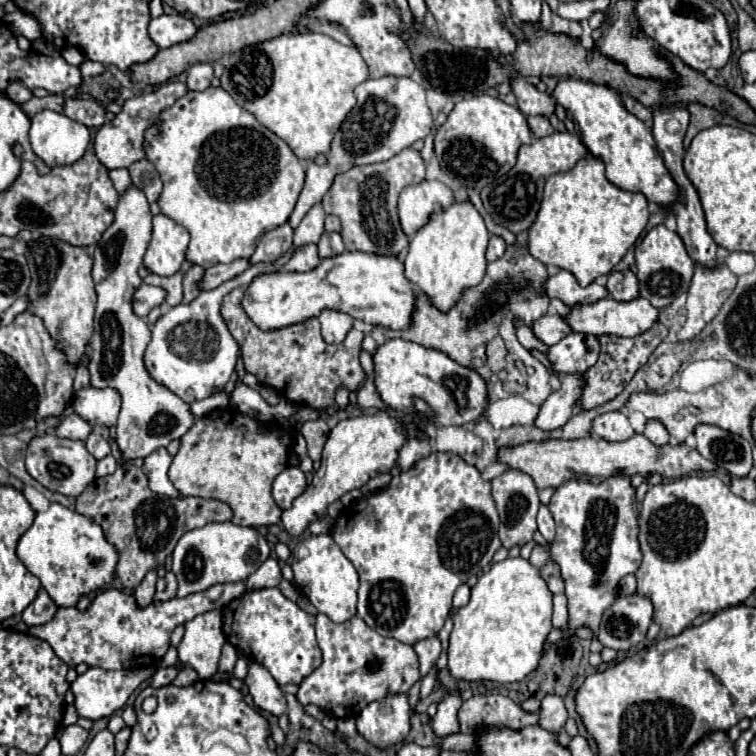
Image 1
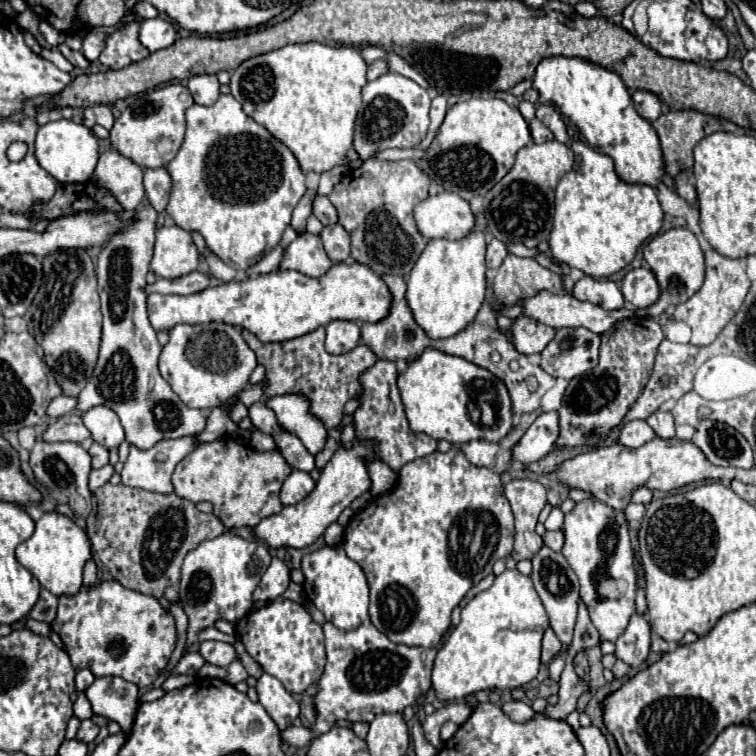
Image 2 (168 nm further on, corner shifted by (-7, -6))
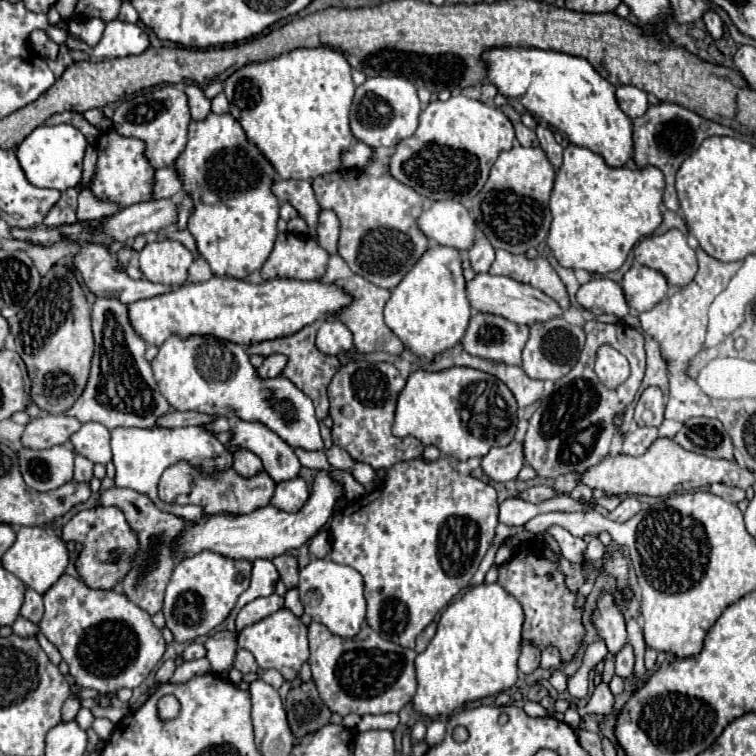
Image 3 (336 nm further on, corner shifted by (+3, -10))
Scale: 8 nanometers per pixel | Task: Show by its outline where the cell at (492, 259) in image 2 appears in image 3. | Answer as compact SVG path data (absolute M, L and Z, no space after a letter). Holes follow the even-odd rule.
M486 236L478 238L474 246L468 250L470 266L474 272L488 272L492 262L494 262L494 248Z

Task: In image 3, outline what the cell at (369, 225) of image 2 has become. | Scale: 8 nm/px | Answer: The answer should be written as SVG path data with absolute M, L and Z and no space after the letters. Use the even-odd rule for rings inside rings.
M372 162L362 172L336 170L312 182L320 208L334 210L340 218L338 254L350 270L368 282L392 290L414 268L428 248L428 238L416 220L422 214L422 196L390 178L384 164Z

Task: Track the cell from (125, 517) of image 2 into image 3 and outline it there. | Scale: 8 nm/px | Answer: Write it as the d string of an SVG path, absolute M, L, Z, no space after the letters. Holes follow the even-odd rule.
M110 488L104 490L100 496L102 506L118 506L124 514L126 520L130 522L132 530L138 534L138 540L142 544L142 550L136 554L134 558L134 566L130 570L130 574L126 576L122 590L124 594L130 598L130 602L134 602L138 608L146 610L150 616L154 616L156 612L162 610L162 598L164 598L164 588L170 580L172 568L176 564L174 554L172 554L172 544L176 540L176 536L182 532L182 528L186 526L182 518L174 516L174 514L166 514L160 512L150 498L146 498L144 494L138 494L134 490L128 488Z

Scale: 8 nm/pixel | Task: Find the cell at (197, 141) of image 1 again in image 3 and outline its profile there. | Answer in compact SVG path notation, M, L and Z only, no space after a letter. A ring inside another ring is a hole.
M214 112L202 122L192 120L188 144L176 168L182 174L184 190L194 198L188 230L212 272L216 276L244 280L254 270L260 270L278 234L278 198L274 198L270 190L274 168L260 150L248 142L242 126L230 114L216 116Z

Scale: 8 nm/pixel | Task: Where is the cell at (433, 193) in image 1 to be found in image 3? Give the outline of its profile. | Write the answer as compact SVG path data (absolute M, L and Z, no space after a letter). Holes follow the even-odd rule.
M434 202L418 218L420 230L442 246L470 250L476 236L476 224L460 202Z

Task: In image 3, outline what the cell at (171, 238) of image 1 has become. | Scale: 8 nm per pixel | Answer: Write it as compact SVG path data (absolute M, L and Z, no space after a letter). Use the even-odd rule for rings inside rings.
M176 240L150 242L140 252L140 270L150 282L182 286L194 264L192 252Z

